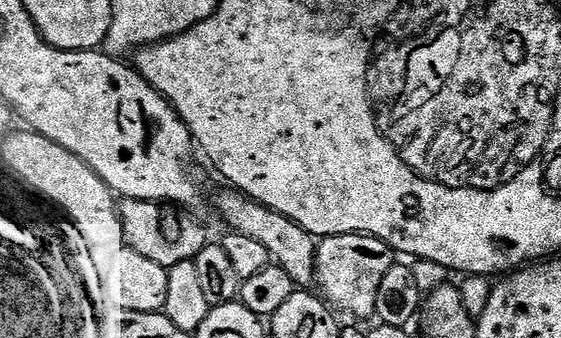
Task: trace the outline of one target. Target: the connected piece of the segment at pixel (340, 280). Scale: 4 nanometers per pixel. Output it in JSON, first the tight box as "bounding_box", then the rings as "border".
{"bounding_box":[314,235,394,320],"border":[[[329,235],[321,238],[316,248],[314,270],[318,287],[320,283],[319,294],[337,312],[345,311],[348,315],[371,320],[376,314],[378,288],[382,286],[382,277],[386,277],[386,273],[390,273],[394,265],[392,258],[392,248],[373,235]]]}

